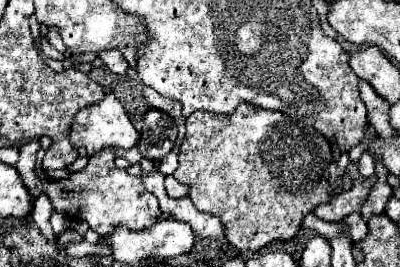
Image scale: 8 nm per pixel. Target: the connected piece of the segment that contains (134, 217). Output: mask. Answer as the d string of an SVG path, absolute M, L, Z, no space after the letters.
M29 141L19 149L19 161L17 161L17 171L29 189L29 193L35 197L39 193L47 193L51 203L57 205L57 209L65 209L69 217L77 221L87 221L87 225L97 231L101 237L109 233L109 229L115 229L119 225L129 227L129 229L147 229L157 223L161 211L159 211L159 201L153 193L149 193L139 177L129 175L125 169L115 167L113 151L111 149L101 149L99 153L89 157L89 163L85 165L83 171L71 173L67 179L61 181L43 181L35 175L35 153L39 149L37 141Z

